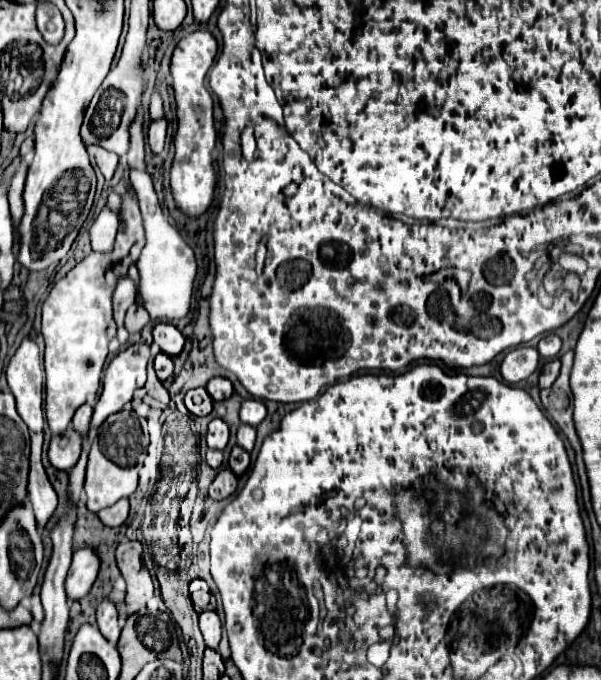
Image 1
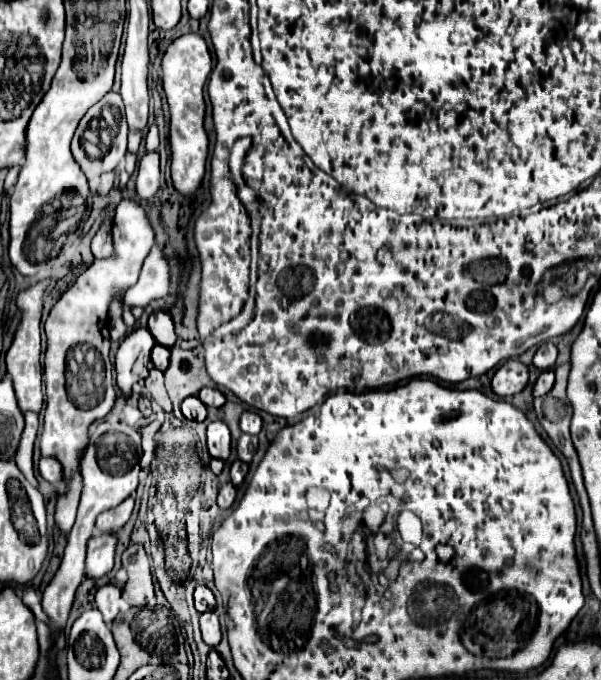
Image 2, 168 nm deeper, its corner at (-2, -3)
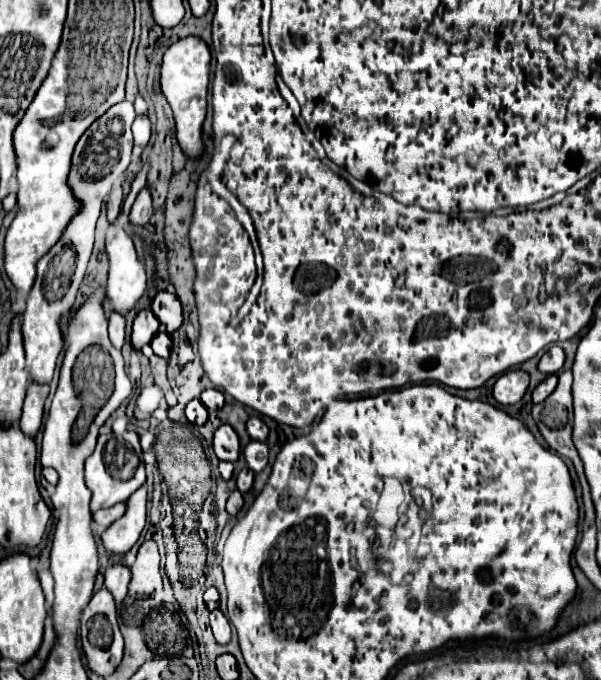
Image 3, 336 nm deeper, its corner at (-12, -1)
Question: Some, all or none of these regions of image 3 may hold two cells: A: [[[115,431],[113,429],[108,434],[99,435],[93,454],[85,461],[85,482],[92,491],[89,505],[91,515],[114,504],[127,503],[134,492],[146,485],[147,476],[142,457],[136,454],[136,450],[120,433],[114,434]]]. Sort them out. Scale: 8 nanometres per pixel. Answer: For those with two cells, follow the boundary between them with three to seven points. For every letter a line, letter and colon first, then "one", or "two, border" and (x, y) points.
A: one

